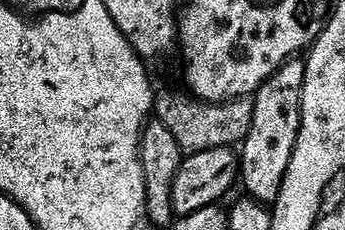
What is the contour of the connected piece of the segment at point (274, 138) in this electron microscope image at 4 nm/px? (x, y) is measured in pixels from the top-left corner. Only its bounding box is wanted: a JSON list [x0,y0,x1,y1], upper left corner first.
[240,59,306,204]

